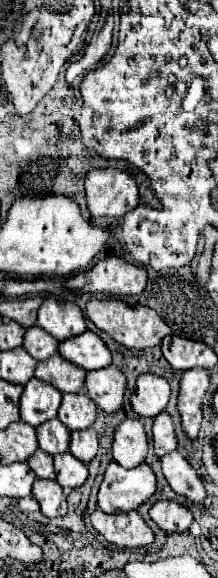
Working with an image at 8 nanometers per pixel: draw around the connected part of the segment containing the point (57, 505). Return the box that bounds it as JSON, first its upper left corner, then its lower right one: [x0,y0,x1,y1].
[33,480,67,518]

